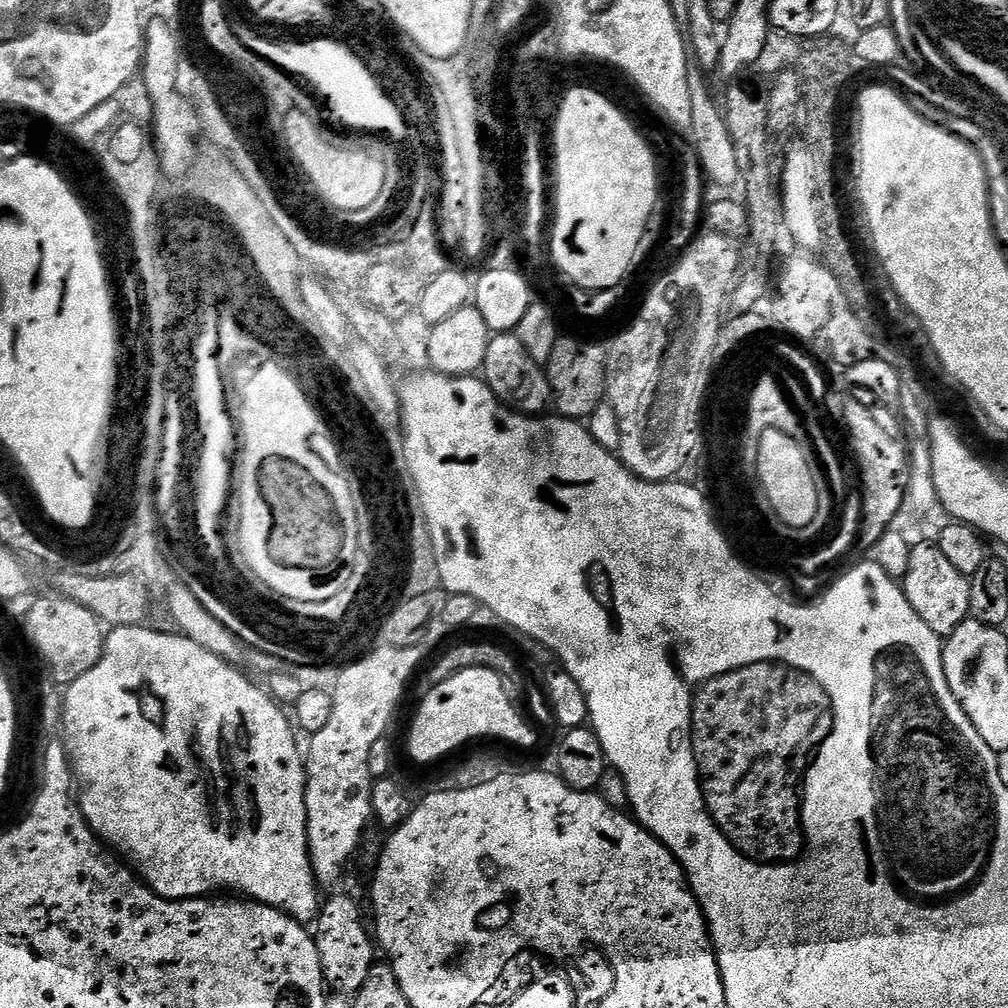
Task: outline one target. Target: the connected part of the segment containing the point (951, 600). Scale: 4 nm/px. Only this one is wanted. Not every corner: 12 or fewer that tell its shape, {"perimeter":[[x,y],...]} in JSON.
{"perimeter":[[936,544],[914,546],[904,597],[947,638],[970,616],[970,580]]}

